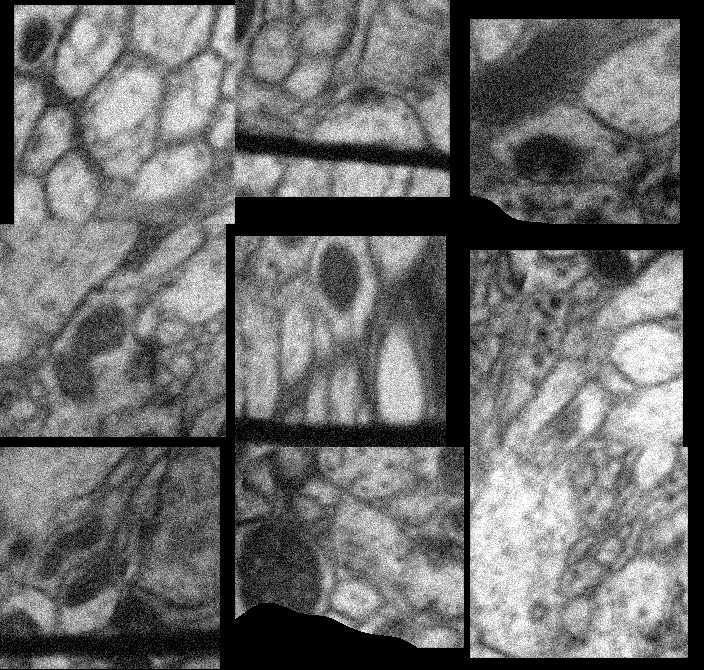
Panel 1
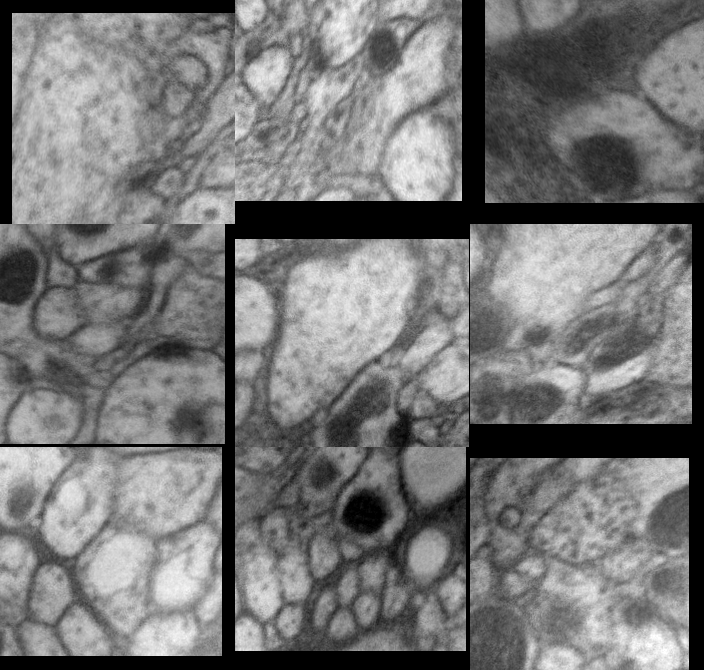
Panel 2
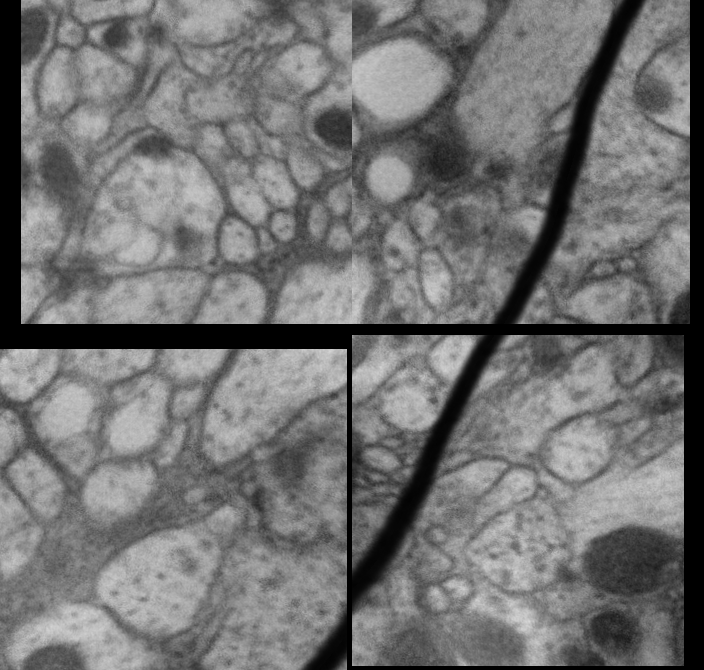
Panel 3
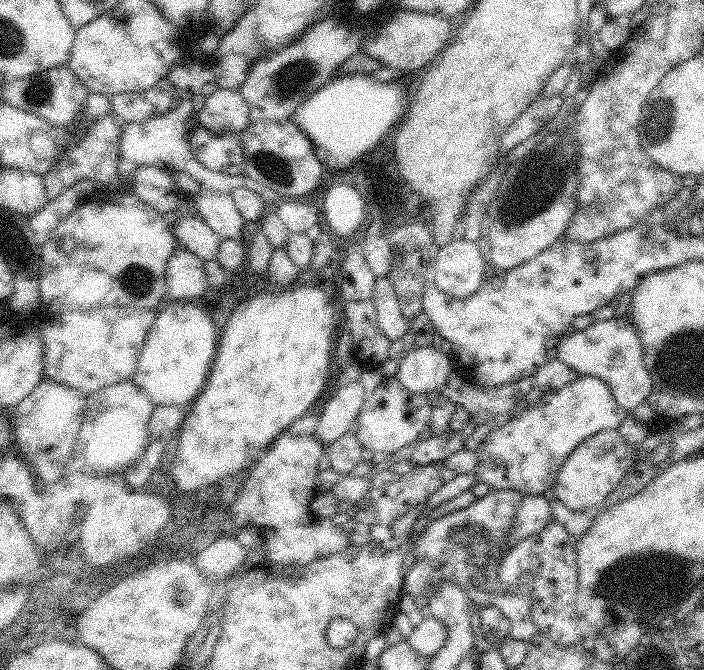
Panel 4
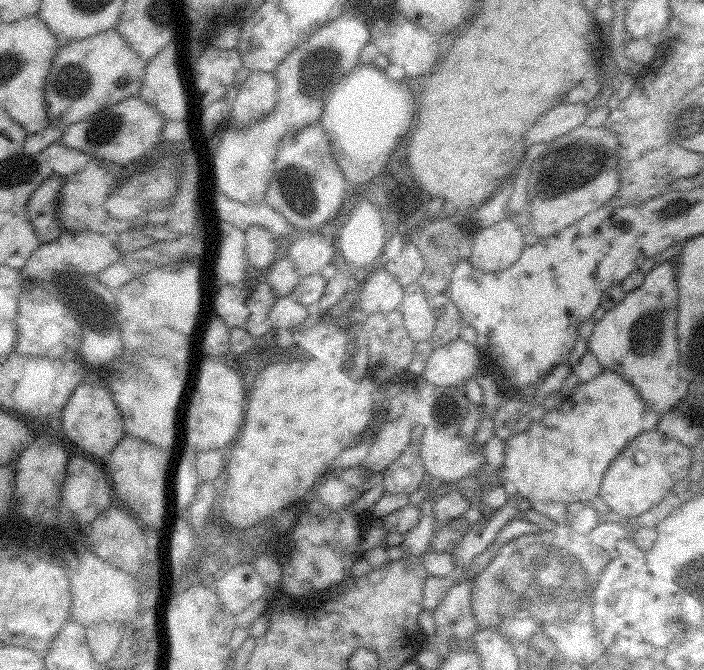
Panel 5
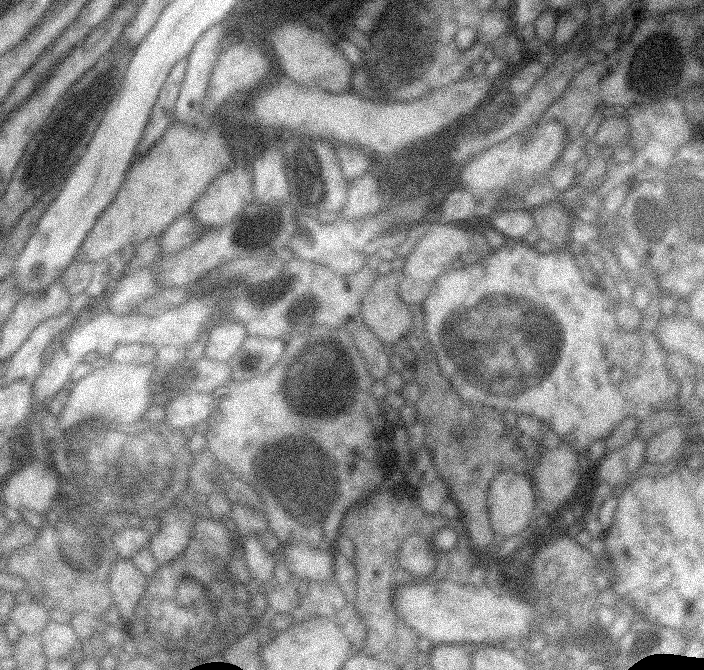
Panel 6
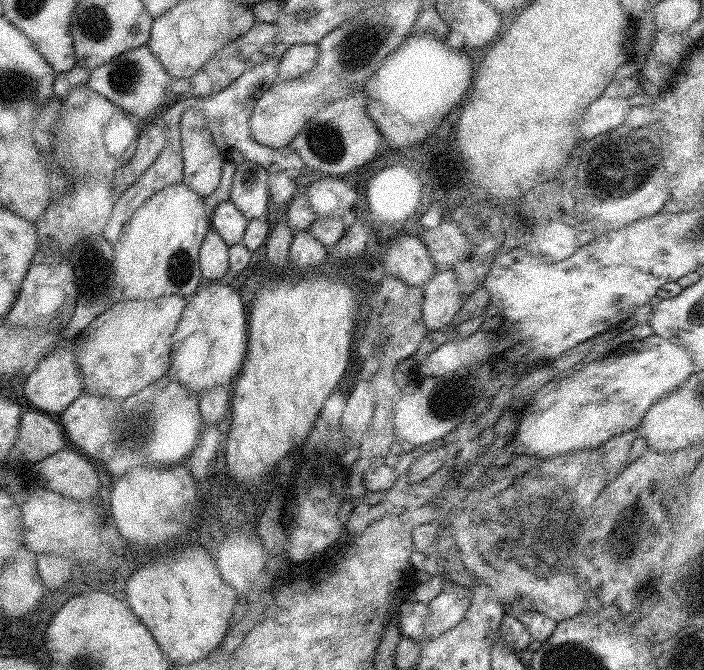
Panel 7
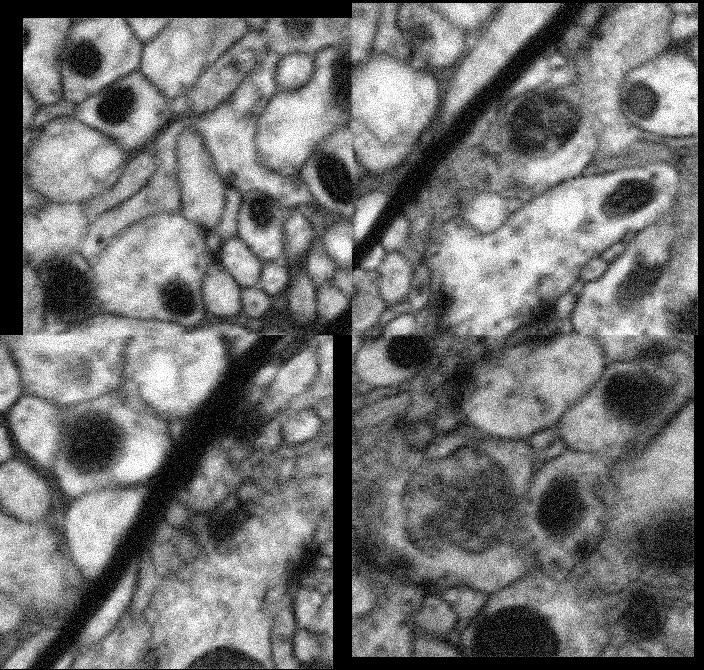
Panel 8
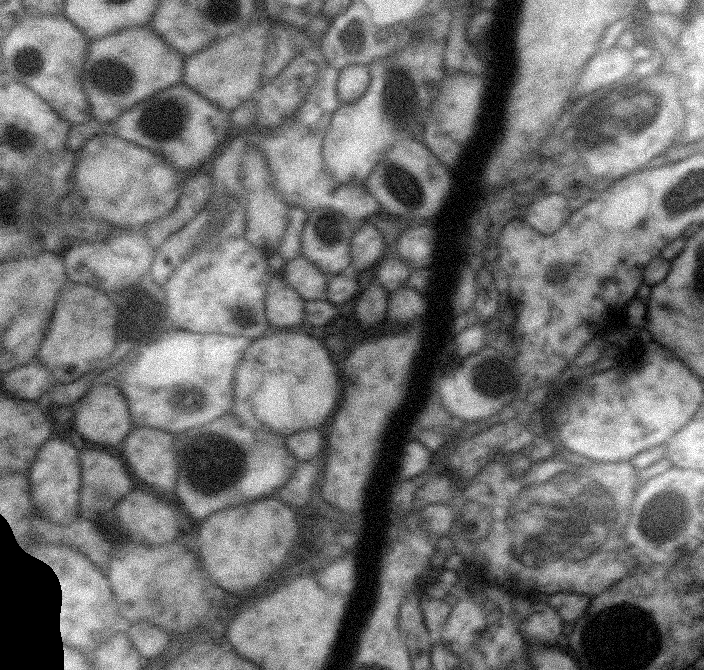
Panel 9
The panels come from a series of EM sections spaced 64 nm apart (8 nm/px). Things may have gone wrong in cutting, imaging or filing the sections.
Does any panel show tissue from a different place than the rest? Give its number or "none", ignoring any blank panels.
6

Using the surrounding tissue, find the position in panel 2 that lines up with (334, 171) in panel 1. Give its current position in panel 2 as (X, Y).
(129, 469)

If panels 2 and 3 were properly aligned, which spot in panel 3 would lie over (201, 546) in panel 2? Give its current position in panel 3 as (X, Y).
(155, 390)

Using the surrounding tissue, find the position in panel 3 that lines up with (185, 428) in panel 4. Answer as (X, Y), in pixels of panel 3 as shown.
(209, 407)

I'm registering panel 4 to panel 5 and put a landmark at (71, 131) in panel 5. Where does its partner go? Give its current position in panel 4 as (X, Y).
(13, 90)

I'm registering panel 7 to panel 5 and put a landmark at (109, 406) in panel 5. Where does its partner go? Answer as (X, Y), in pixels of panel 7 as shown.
(75, 367)

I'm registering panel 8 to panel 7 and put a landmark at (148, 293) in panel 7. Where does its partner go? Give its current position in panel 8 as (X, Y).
(135, 313)

